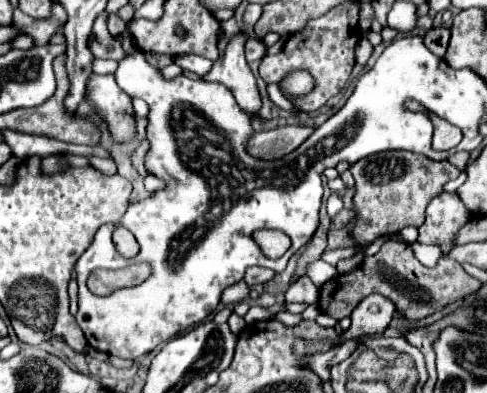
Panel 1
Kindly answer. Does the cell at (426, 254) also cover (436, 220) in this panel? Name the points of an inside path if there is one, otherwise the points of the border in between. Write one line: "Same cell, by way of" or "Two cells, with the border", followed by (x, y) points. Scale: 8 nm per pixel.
Two cells, with the border (417, 241), (419, 242), (419, 244), (437, 245), (439, 246), (439, 248), (441, 248), (443, 254), (448, 255)

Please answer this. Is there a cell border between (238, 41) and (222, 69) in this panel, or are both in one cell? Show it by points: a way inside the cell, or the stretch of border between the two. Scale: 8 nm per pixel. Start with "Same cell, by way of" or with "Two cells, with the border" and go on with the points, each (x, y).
Same cell, by way of (234, 57)

